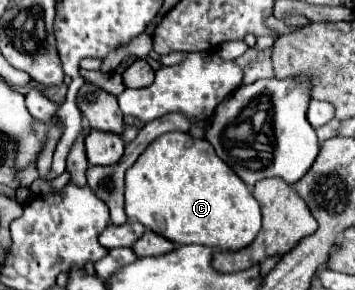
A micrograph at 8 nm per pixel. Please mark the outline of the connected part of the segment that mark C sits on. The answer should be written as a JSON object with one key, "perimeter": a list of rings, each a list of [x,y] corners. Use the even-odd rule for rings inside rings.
{"perimeter":[[[166,133],[158,137],[126,173],[126,215],[146,225],[150,231],[178,245],[206,245],[220,251],[238,251],[256,239],[262,219],[260,205],[252,191],[214,155],[206,139],[194,139],[188,133]]]}

